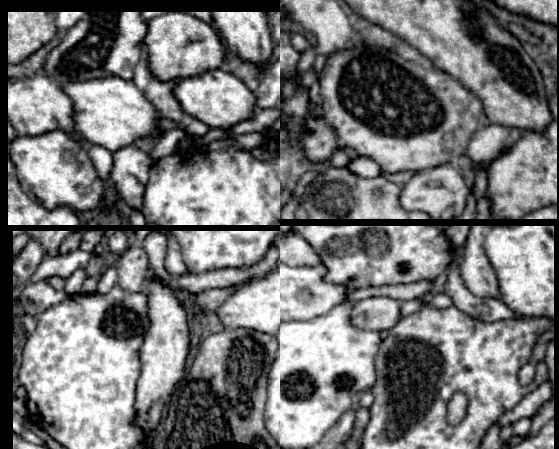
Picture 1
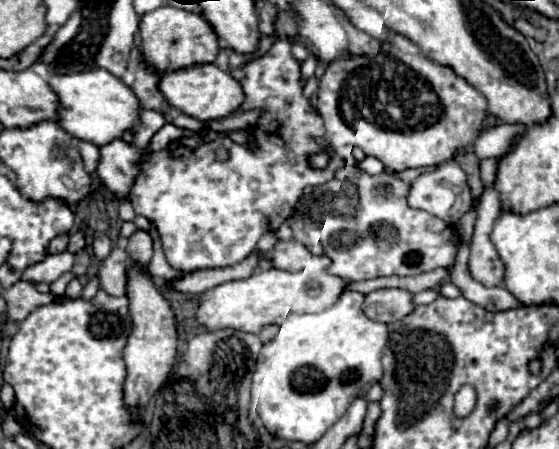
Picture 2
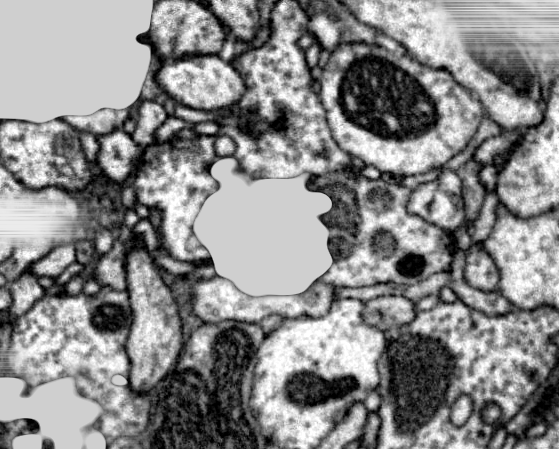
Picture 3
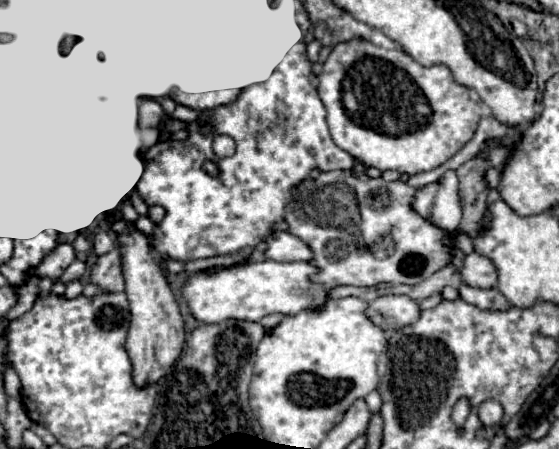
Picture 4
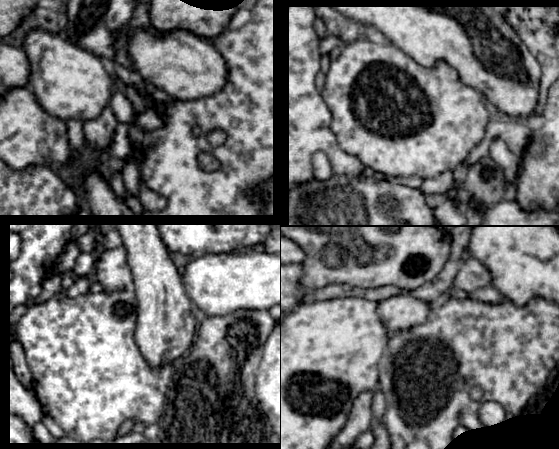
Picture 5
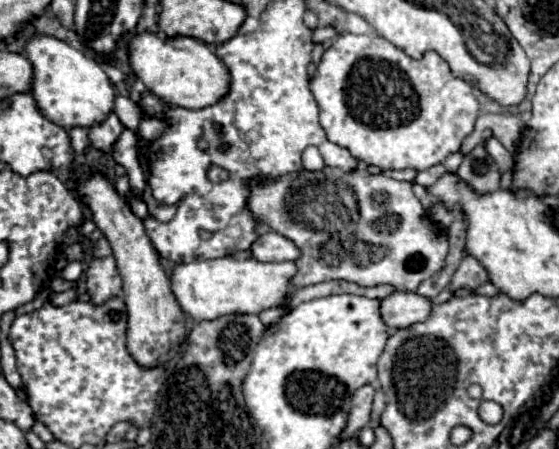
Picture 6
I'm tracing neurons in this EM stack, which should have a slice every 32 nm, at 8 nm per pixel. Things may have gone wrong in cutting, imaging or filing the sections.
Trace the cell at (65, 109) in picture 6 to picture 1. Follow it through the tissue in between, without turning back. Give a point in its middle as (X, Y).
(110, 114)

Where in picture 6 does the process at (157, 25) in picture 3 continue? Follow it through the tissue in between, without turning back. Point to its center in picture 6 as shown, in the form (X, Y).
(184, 12)

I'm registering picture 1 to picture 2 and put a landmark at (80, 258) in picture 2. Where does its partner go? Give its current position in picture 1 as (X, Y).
(95, 256)

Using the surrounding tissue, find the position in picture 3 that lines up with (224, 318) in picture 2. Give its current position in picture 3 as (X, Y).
(227, 310)

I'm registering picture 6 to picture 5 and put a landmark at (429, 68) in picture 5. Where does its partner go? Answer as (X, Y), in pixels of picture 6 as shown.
(420, 62)

